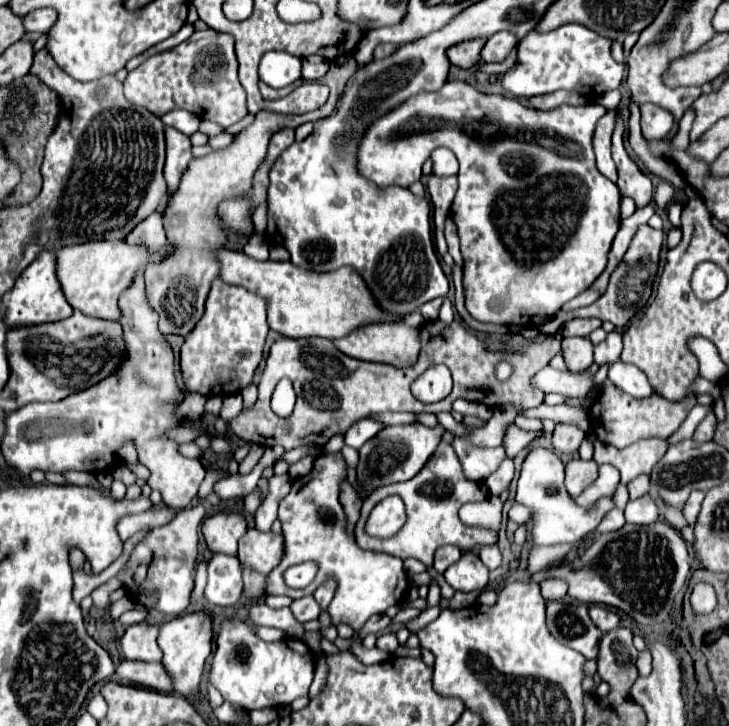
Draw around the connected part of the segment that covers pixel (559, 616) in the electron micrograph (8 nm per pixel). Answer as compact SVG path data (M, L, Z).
M562 600L548 602L546 626L550 634L564 646L578 650L588 660L596 658L602 632L590 620L586 604L562 602Z

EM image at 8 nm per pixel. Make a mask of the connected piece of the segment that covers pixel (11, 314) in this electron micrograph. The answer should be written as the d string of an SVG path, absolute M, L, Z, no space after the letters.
M42 252L16 280L14 288L2 296L4 304L4 324L8 328L18 326L34 326L34 324L46 324L56 322L62 318L72 316L72 306L66 302L64 292L56 280L56 258L54 252Z

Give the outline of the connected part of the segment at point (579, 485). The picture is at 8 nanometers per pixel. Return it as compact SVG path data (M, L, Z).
M572 458L566 464L566 490L572 498L578 496L596 478L598 478L598 464L594 460Z

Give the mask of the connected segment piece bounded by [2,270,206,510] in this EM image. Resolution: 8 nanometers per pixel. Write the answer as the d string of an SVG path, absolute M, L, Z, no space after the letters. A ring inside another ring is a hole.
M142 270L136 272L136 280L132 280L132 282L134 282L134 284L130 284L130 286L124 290L124 296L120 296L120 320L118 320L118 322L120 322L120 326L124 328L124 342L126 342L124 364L120 364L120 368L116 368L116 372L112 372L112 376L108 376L108 380L102 380L100 384L94 384L92 388L86 388L84 392L76 392L76 394L72 394L72 396L68 396L68 398L60 400L60 402L32 402L32 404L26 404L24 408L12 412L12 414L8 416L8 420L6 420L6 436L4 436L4 440L2 440L2 456L4 456L6 464L8 464L10 468L14 468L16 472L20 472L22 476L28 476L28 474L34 472L34 470L42 470L42 472L82 470L82 472L92 472L92 474L94 474L94 472L106 472L106 470L110 470L110 466L116 462L118 450L120 450L126 442L132 442L132 444L136 446L136 452L138 452L138 462L144 464L144 466L150 470L150 480L148 480L148 484L152 486L152 490L158 490L158 492L162 494L162 500L164 500L164 504L166 504L168 508L182 510L182 508L186 508L186 506L192 502L192 498L198 494L198 486L200 486L200 482L204 480L206 470L202 468L200 460L190 460L190 458L182 456L182 454L178 452L178 442L174 442L172 438L166 436L168 430L172 430L176 424L180 424L180 418L176 416L176 410L178 410L178 406L180 406L182 400L184 400L184 392L178 388L178 382L176 382L176 376L174 376L174 354L172 354L172 348L170 348L170 344L166 342L166 338L160 334L160 330L158 330L158 316L156 316L156 312L152 310L152 306L150 306L148 300L146 300L144 272L142 272Z

